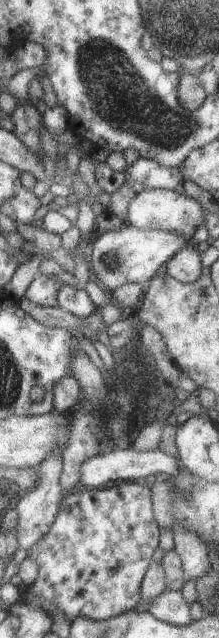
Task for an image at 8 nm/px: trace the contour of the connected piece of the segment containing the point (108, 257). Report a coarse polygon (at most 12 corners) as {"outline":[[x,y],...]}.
{"outline":[[126,223],[93,242],[92,279],[110,292],[150,282],[187,240]]}

